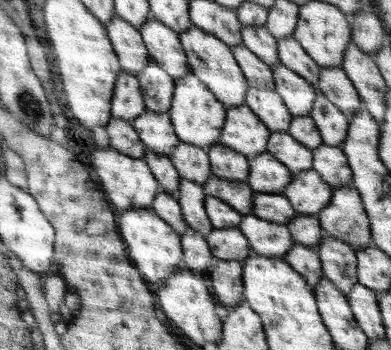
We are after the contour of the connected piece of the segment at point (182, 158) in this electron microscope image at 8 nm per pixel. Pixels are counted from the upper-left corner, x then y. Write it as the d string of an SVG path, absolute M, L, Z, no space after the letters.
M180 141L173 148L169 159L180 179L194 181L203 186L212 175L208 152L196 145Z

